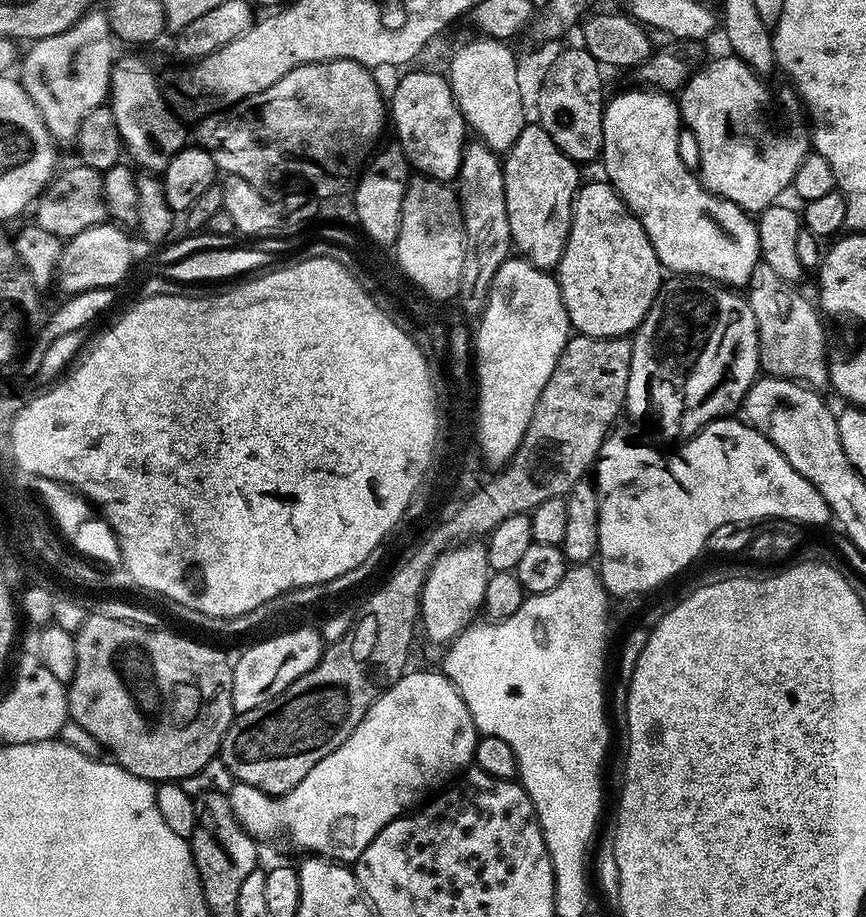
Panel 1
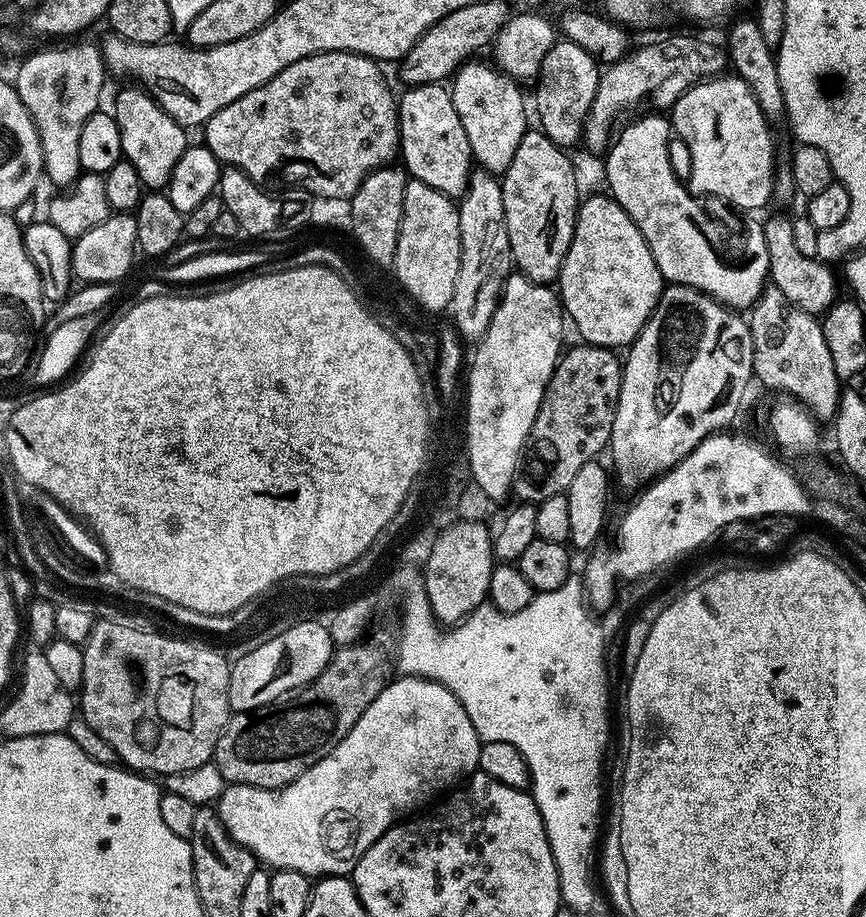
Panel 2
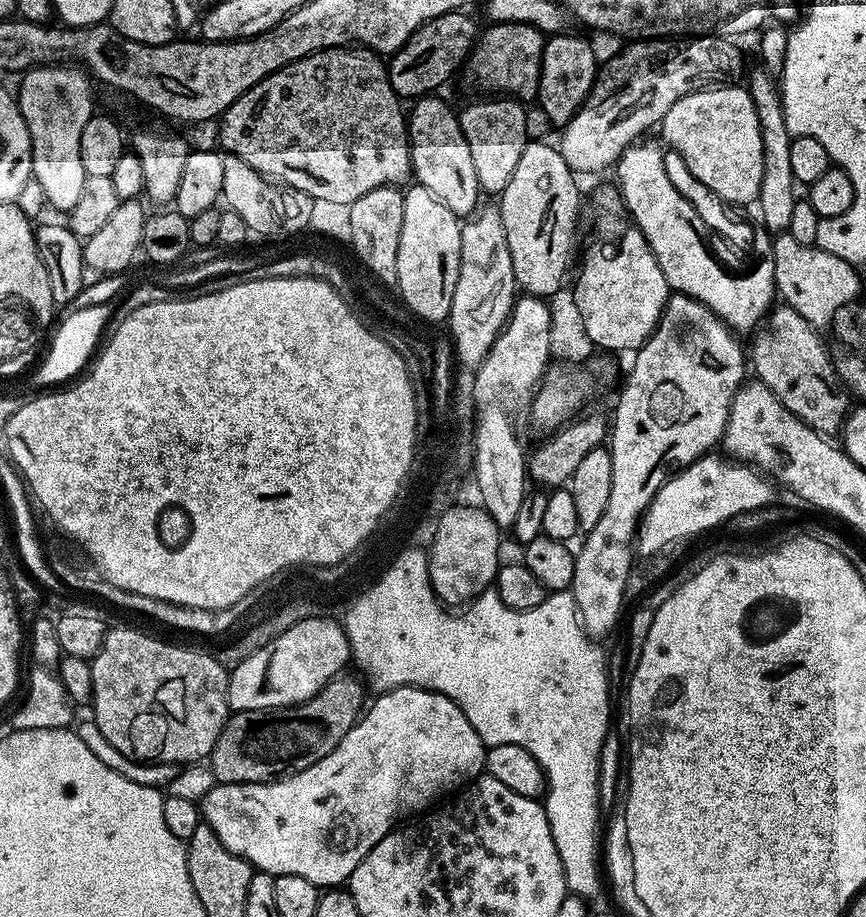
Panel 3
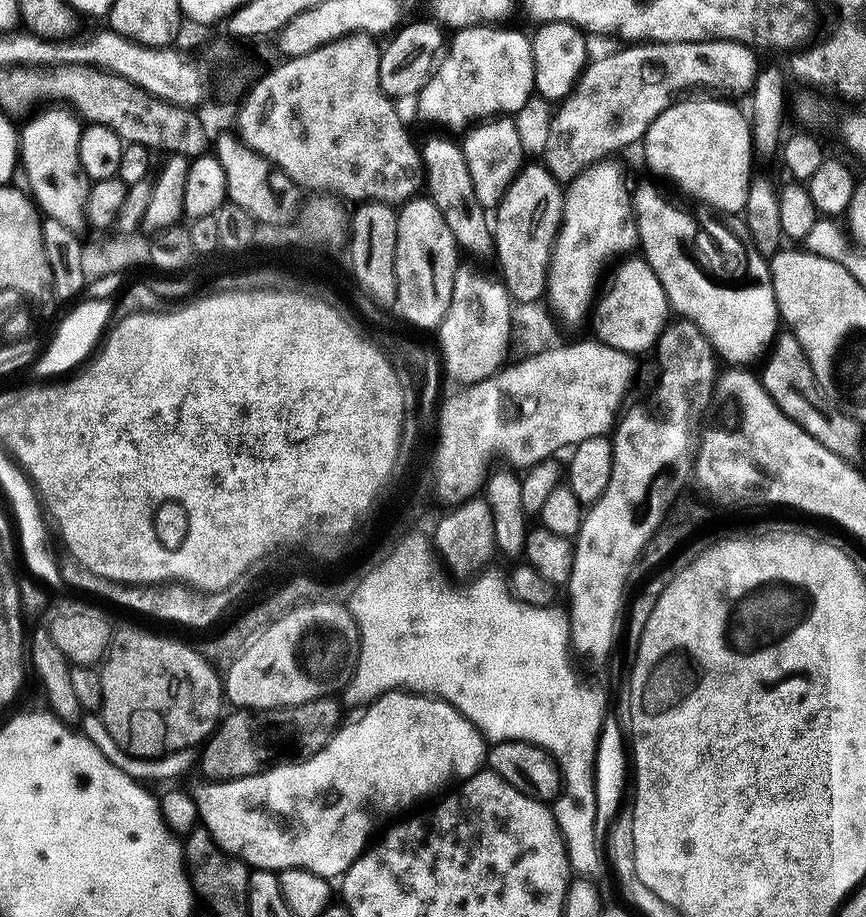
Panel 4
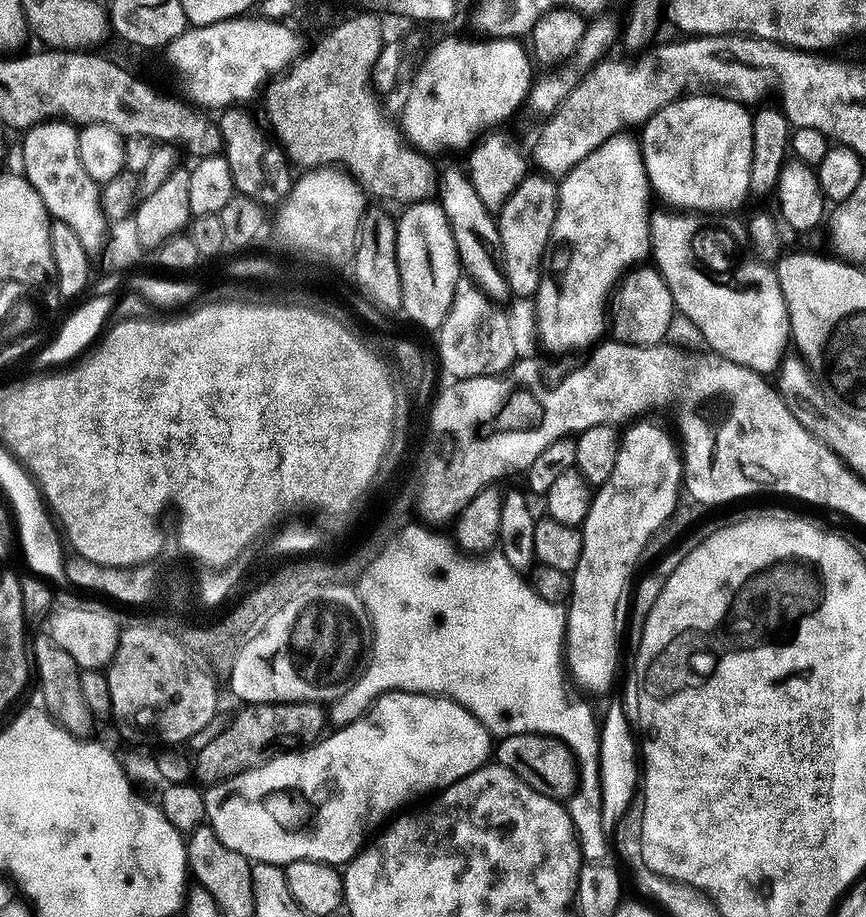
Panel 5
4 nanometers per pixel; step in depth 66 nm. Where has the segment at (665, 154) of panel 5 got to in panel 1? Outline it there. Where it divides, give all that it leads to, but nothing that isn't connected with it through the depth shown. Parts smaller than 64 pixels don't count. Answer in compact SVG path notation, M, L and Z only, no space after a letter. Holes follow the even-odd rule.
M725 55L721 60L706 65L701 72L693 71L687 77L678 96L680 119L683 127L687 131L689 128L696 139L696 152L700 155L698 176L704 187L713 196L729 200L749 214L759 214L769 204L777 203L784 191L787 193L791 189L794 174L798 174L798 166L802 166L810 154L810 128L803 115L793 120L788 116L779 116L772 109L776 100L768 93L767 86L763 84L765 81L736 55Z

